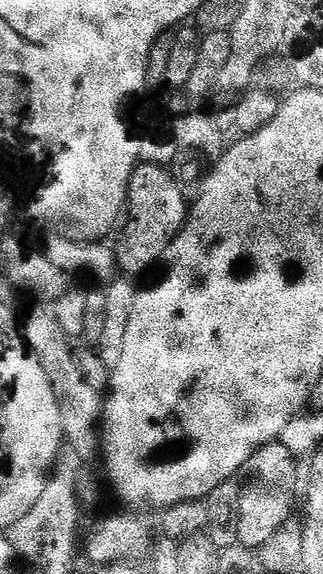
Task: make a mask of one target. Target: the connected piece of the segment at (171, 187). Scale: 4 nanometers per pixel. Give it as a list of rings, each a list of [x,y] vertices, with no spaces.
[[[141,163],[132,173],[128,184],[126,216],[119,230],[120,245],[115,246],[116,264],[121,274],[144,273],[151,265],[158,264],[160,260],[163,262],[172,241],[183,229],[184,222],[189,220],[190,205],[187,200],[184,202],[185,190],[168,172],[165,166]]]

